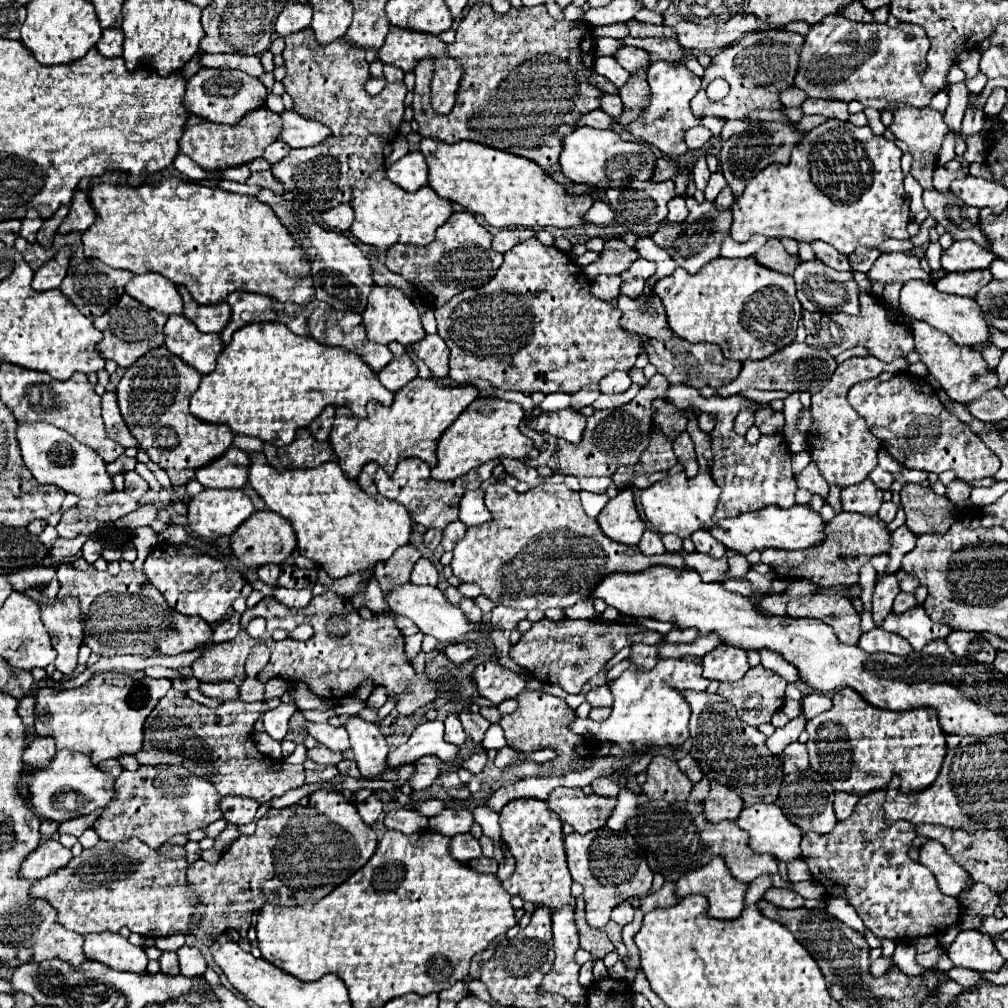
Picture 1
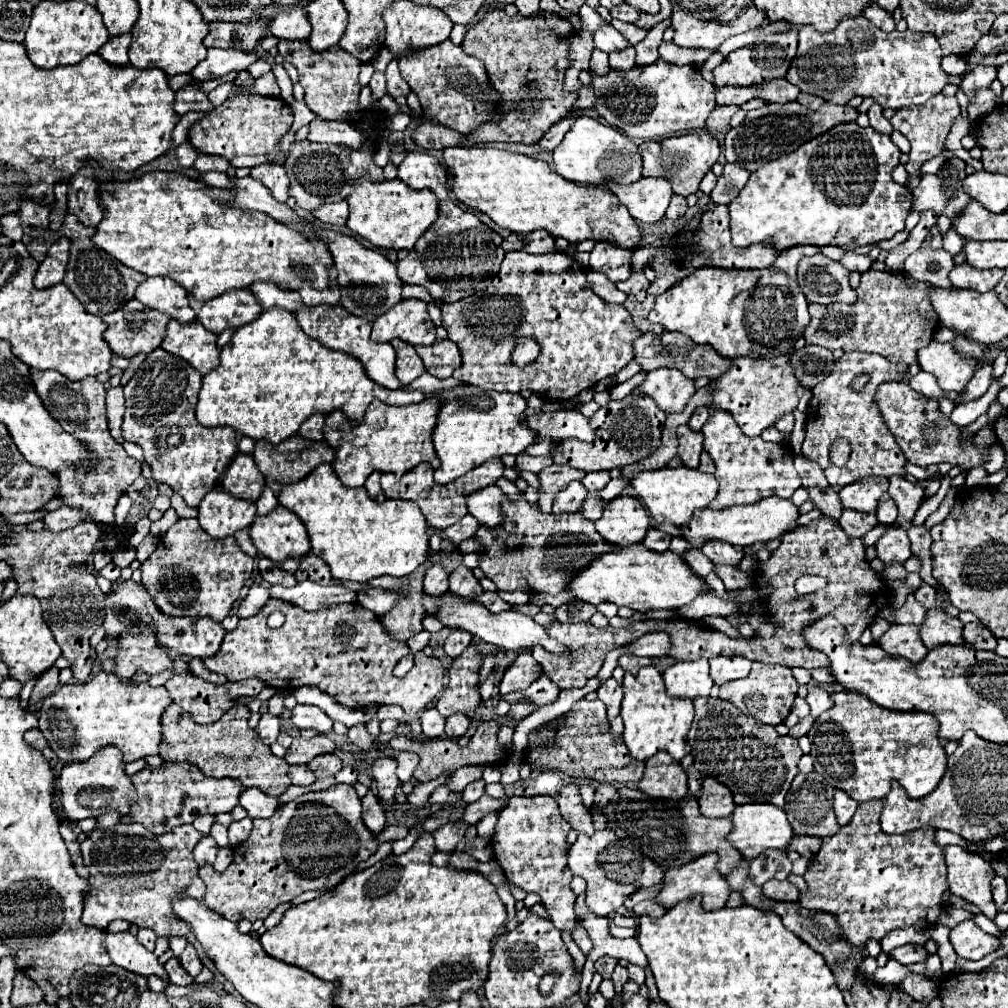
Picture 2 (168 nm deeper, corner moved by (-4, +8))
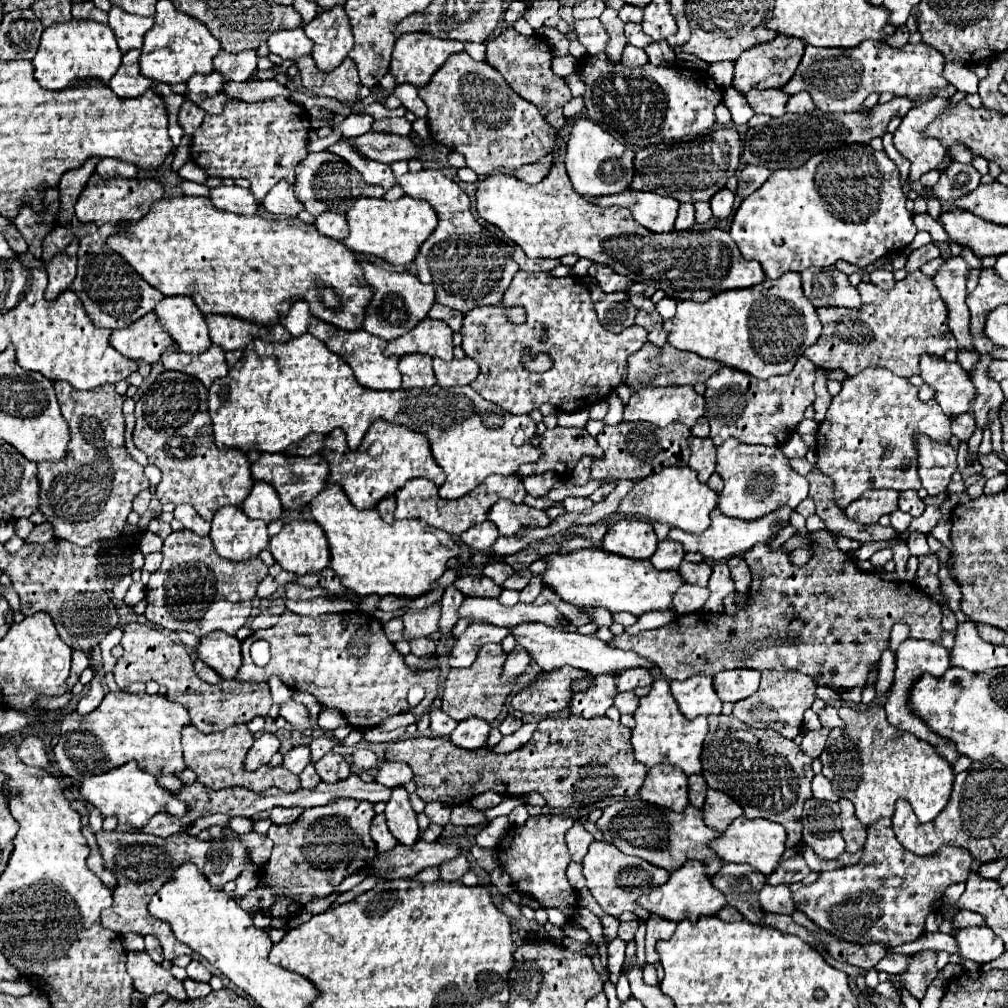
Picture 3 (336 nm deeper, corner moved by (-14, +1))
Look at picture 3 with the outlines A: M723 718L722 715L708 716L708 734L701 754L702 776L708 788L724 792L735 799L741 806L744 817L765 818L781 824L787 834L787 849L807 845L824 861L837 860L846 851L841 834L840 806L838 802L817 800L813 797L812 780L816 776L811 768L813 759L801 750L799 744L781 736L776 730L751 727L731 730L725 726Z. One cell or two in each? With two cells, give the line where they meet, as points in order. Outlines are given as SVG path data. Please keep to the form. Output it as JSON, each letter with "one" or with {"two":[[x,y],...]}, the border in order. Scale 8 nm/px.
{"A":{"two":[[812,797],[803,804],[801,818],[803,844]]}}

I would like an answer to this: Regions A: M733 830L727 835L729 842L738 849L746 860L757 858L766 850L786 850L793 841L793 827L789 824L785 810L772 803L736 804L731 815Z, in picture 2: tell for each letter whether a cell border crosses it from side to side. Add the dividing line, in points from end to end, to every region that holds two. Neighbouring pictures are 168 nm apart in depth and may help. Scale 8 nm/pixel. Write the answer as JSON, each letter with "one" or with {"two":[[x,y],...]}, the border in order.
{"A":"one"}

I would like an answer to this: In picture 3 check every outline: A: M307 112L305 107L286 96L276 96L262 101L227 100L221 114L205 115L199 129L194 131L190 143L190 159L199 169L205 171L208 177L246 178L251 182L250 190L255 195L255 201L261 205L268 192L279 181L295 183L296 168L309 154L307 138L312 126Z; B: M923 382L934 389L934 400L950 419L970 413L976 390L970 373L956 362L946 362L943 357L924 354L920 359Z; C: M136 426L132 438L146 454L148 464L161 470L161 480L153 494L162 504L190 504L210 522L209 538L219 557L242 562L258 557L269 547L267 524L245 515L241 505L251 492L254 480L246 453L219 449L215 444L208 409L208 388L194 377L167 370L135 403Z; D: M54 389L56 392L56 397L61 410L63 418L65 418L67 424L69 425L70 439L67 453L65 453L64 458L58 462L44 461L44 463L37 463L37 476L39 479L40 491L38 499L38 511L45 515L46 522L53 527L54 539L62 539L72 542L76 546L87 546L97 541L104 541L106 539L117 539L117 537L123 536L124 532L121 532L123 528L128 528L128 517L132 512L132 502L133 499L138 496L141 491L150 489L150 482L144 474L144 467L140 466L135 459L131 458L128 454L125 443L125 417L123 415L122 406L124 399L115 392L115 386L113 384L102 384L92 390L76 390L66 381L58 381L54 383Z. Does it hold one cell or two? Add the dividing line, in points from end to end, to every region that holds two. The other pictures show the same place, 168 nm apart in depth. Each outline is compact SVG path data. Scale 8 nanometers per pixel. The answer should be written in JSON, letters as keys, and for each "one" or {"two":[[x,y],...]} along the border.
{"A":"one","B":"one","C":{"two":[[240,507],[229,504],[223,505],[214,514],[210,523]]},"D":"one"}

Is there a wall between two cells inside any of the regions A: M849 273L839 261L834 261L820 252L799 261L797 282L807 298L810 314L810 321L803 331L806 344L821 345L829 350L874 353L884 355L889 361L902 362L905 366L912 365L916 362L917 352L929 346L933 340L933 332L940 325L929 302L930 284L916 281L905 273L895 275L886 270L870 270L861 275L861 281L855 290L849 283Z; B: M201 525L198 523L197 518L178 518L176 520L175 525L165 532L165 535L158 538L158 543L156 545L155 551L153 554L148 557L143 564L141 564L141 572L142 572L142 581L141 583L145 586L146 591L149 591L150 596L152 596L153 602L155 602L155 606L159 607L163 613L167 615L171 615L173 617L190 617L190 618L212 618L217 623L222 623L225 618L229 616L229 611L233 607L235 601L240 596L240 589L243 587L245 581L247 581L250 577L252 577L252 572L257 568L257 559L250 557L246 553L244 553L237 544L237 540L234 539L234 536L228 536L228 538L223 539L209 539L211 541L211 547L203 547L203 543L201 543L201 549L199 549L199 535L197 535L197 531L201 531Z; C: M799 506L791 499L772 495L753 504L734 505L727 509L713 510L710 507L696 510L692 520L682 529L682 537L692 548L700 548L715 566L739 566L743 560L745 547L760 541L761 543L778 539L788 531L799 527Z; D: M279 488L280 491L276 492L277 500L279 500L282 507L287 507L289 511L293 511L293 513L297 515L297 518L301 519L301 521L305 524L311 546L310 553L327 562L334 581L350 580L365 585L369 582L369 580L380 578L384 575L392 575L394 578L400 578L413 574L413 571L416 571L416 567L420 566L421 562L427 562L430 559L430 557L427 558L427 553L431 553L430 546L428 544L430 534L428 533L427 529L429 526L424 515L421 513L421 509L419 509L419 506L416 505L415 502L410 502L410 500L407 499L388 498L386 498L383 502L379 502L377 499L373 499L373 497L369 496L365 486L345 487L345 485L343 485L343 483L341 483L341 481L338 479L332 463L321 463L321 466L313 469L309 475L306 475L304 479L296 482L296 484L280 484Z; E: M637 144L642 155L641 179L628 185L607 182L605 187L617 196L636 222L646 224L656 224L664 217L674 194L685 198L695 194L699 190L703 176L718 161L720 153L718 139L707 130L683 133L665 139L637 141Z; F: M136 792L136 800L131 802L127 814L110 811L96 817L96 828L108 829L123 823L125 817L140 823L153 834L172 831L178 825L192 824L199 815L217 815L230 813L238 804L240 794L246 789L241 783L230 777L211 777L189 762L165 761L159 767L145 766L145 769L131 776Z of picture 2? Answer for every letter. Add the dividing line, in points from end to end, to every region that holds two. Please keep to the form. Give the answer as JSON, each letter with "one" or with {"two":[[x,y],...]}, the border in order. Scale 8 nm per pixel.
{"A":{"two":[[856,290],[856,298],[852,303],[837,301],[828,304],[808,303]]},"B":"one","C":{"two":[[699,547],[709,539],[717,539],[728,542],[742,550]]},"D":"one","E":{"two":[[641,176],[665,178],[670,183],[674,193]]},"F":"one"}

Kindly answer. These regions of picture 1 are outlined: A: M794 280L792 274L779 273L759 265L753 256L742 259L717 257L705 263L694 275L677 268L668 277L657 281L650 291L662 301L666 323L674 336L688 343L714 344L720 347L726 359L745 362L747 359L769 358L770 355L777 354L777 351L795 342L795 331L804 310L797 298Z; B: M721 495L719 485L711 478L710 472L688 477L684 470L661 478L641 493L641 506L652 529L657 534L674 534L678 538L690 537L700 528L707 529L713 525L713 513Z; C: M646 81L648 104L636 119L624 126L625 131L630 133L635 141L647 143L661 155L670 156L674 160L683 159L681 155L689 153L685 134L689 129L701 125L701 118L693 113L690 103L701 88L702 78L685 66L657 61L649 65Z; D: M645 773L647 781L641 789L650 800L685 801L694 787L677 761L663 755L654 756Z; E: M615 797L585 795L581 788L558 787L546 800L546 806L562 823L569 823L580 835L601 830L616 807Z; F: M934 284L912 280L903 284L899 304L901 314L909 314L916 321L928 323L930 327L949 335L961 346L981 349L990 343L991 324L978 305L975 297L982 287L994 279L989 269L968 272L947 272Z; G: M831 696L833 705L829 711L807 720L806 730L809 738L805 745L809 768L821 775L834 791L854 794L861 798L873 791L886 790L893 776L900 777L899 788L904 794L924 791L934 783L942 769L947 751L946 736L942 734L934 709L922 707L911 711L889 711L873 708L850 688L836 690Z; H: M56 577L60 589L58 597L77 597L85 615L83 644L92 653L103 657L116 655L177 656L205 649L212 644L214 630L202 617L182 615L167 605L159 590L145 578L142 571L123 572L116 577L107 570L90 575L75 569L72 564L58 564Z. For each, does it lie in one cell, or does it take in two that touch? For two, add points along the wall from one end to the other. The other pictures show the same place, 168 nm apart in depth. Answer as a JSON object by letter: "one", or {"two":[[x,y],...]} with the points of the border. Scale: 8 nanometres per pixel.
{"A":"one","B":"one","C":"one","D":"one","E":"one","F":{"two":[[934,284],[935,287],[943,292],[974,298]]},"G":"one","H":"one"}

